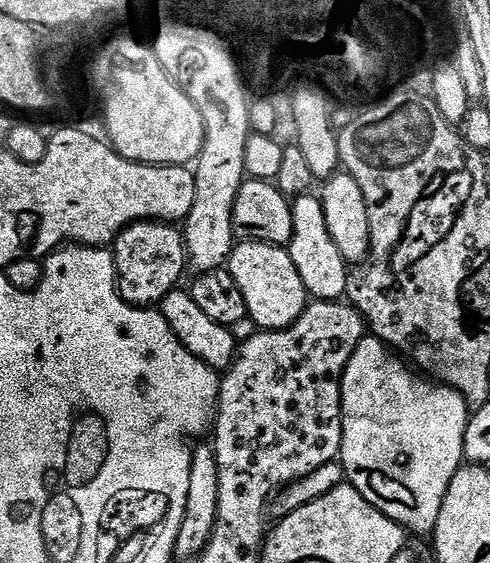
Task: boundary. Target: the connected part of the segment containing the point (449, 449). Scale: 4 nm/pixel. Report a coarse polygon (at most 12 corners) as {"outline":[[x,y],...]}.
{"outline":[[364,335],[343,375],[346,483],[434,533],[469,405]]}

